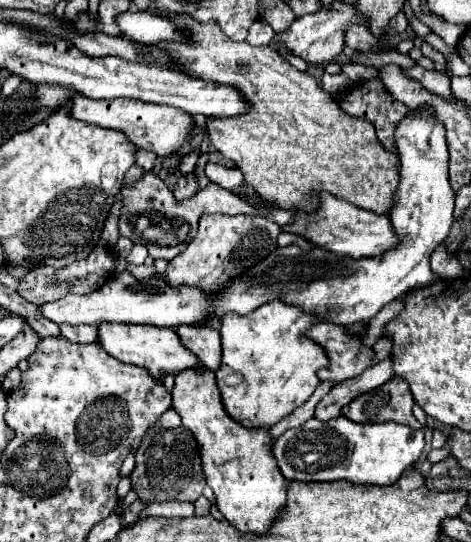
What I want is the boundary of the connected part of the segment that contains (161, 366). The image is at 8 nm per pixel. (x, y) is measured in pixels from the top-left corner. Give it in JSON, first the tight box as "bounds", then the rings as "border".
{"bounds":[100,323,204,383],"border":[[[108,323],[100,325],[100,345],[118,361],[130,363],[136,367],[144,367],[150,377],[162,383],[166,375],[178,375],[184,369],[204,369],[200,359],[190,353],[180,341],[180,337],[172,329],[156,327],[156,325],[134,325],[134,323]]]}

